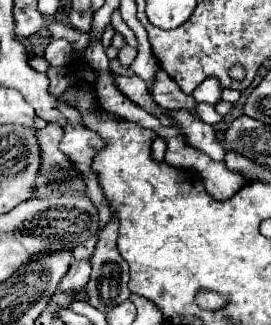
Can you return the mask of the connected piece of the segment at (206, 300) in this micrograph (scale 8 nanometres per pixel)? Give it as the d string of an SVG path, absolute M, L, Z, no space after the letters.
M201 289L195 303L197 303L201 309L223 309L223 307L227 305L227 301L229 301L229 299L223 297L223 295L219 295L219 293L211 293L211 291Z

